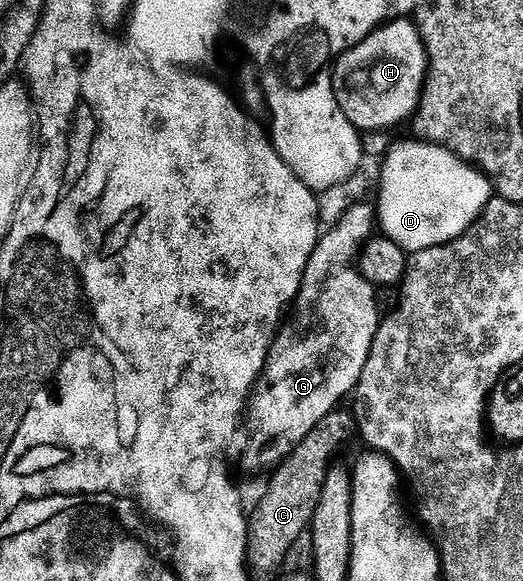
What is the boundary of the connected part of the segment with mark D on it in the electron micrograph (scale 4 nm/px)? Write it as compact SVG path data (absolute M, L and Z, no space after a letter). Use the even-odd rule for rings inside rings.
M396 141L383 158L378 186L378 225L405 253L449 245L477 224L492 201L494 186L485 173L456 153L431 141ZM384 228L384 229L383 229Z

